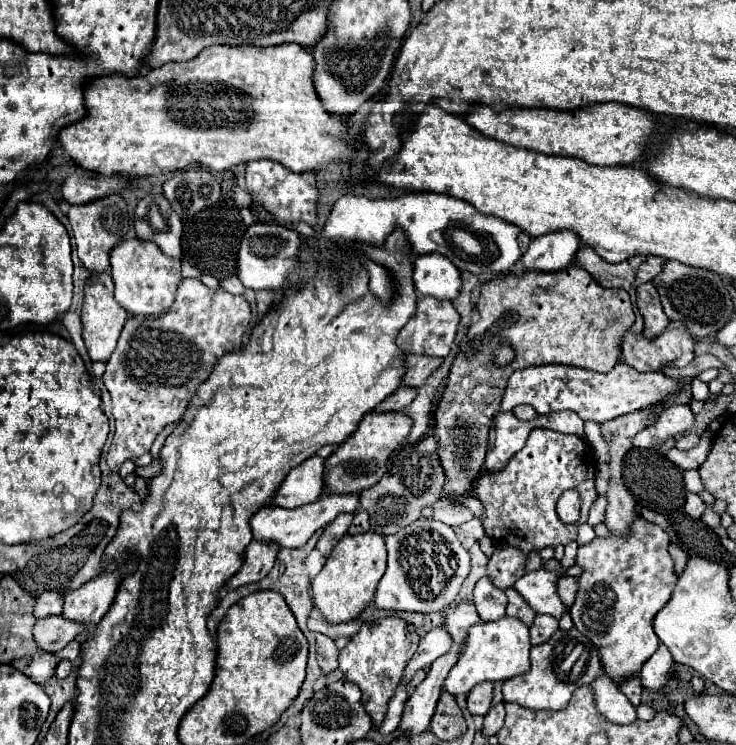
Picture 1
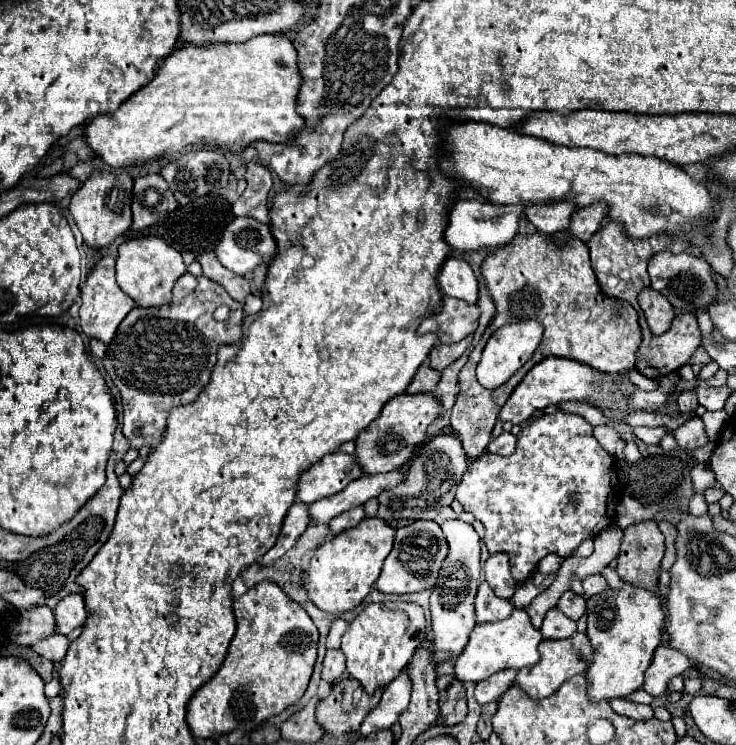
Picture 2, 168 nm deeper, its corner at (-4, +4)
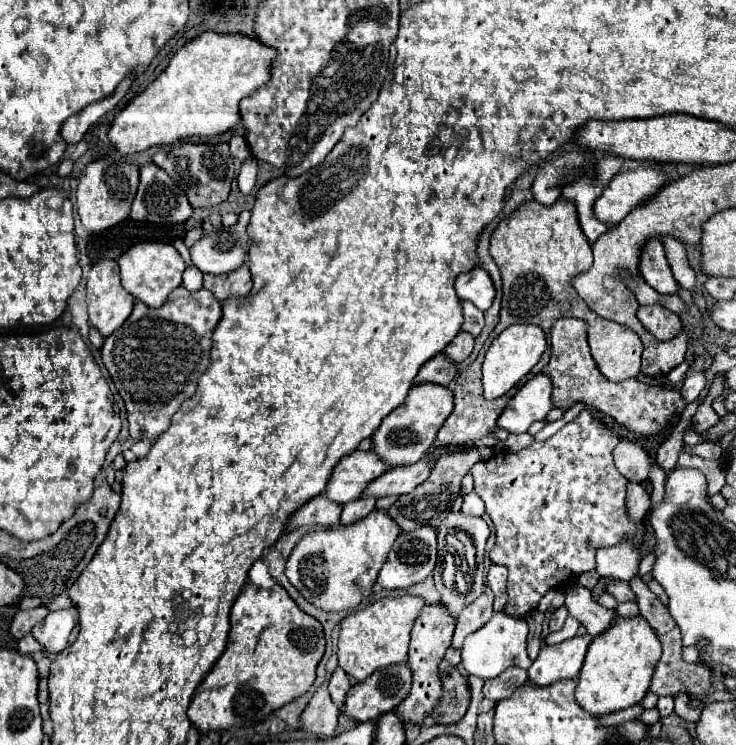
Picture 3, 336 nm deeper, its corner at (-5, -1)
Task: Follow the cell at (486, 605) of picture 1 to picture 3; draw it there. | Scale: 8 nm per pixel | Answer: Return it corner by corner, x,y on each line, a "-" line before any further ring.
490,587
484,589
484,593
472,601
470,605
466,605
458,619
456,619
456,631
454,631
454,637
452,637
452,647
454,649
462,649
462,643
466,639
466,635
478,631
488,619
490,615
494,613
492,611
492,601
494,601
494,595
490,591

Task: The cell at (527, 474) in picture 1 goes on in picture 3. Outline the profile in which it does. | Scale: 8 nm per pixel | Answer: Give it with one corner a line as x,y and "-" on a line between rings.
584,409
544,443
532,443
518,453
500,451
472,467
474,491
484,501
486,513
496,529
496,543
490,549
490,559
492,563
508,567
506,615
524,617
538,607
538,601
550,589
570,585
584,571
594,571
596,549
612,547
622,541
632,541
636,547
642,545
646,527
630,519
626,509
628,479
618,473
612,459
612,451
618,443
618,435
612,433
602,419

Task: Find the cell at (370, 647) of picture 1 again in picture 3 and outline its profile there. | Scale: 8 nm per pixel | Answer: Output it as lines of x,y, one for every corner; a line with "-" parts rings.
416,595
382,597
372,605
344,617
340,623
340,637
338,637
338,665
360,683
366,681
380,667
406,661
410,631
422,607
424,599

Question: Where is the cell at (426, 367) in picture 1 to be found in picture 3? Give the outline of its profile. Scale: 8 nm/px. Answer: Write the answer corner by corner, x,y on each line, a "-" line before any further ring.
460,331
444,349
444,355
448,355
450,359
454,359
454,363
462,363
464,359
468,359
468,355
474,349
474,337
466,331

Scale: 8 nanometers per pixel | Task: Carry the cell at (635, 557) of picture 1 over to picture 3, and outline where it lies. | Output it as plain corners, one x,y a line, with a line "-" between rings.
638,615
634,619
616,617
614,627
594,637
588,647
588,655
584,667
578,675
576,685
576,701
578,705
596,717
628,709
640,703
648,691
654,667
660,659
660,643
654,631
646,627
646,621

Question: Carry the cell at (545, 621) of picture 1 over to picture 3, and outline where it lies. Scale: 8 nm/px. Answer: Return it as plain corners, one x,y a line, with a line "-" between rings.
560,607
560,609
556,609
556,611
552,613
550,621
548,621
548,629
550,629
550,631
558,631
558,629
562,629
562,625
564,625
566,617
568,617
568,611
566,611
566,607

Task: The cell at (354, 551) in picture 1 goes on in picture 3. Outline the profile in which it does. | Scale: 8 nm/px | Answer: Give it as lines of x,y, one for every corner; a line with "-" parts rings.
374,509
360,523
314,529
290,553
286,577
312,605
324,611
352,611
370,595
376,575
400,531
398,523
382,509

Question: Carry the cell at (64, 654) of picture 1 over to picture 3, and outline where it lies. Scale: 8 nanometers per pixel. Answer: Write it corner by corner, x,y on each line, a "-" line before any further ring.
26,635
22,639
18,639
18,651
20,653
26,653
26,655
32,655
32,653
42,653
42,647
38,647
38,643
34,641
32,635

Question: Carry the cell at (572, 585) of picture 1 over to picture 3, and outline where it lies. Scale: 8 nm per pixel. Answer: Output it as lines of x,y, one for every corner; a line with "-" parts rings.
616,581
616,583
610,583
610,585
606,587
606,591
608,591
610,595
614,595
620,603
622,603
622,601
636,601
636,595
634,595
632,587
630,587
626,581

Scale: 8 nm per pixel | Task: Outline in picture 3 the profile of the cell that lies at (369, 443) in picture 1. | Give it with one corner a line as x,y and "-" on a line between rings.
438,383
412,385
404,403
398,405
388,417
384,417
384,421
372,435
372,443
374,443
372,449
392,467
416,463
428,453
428,449
436,441
438,429
444,425
452,409
454,409
454,397
448,387

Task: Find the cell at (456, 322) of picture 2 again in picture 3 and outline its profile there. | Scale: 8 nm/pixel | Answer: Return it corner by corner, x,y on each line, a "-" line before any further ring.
470,301
462,303
462,313
464,313
462,331
470,331
474,337
478,337
484,327
484,313
478,307
474,307

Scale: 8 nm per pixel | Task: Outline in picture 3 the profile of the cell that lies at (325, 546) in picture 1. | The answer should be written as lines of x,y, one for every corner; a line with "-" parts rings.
360,497
356,501
350,501
344,505
344,511
342,511
342,517
340,517
340,523
342,525
350,525
350,523
356,523
360,519
364,519
376,505
376,499
374,497

